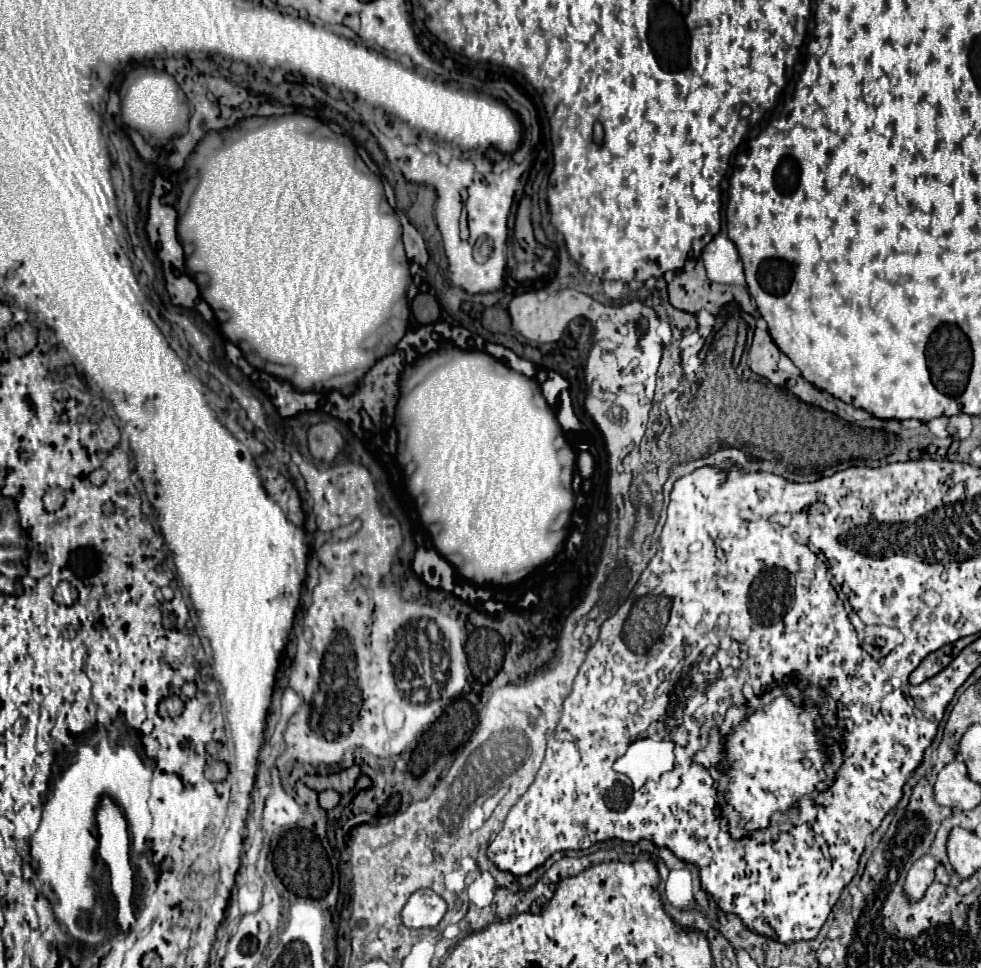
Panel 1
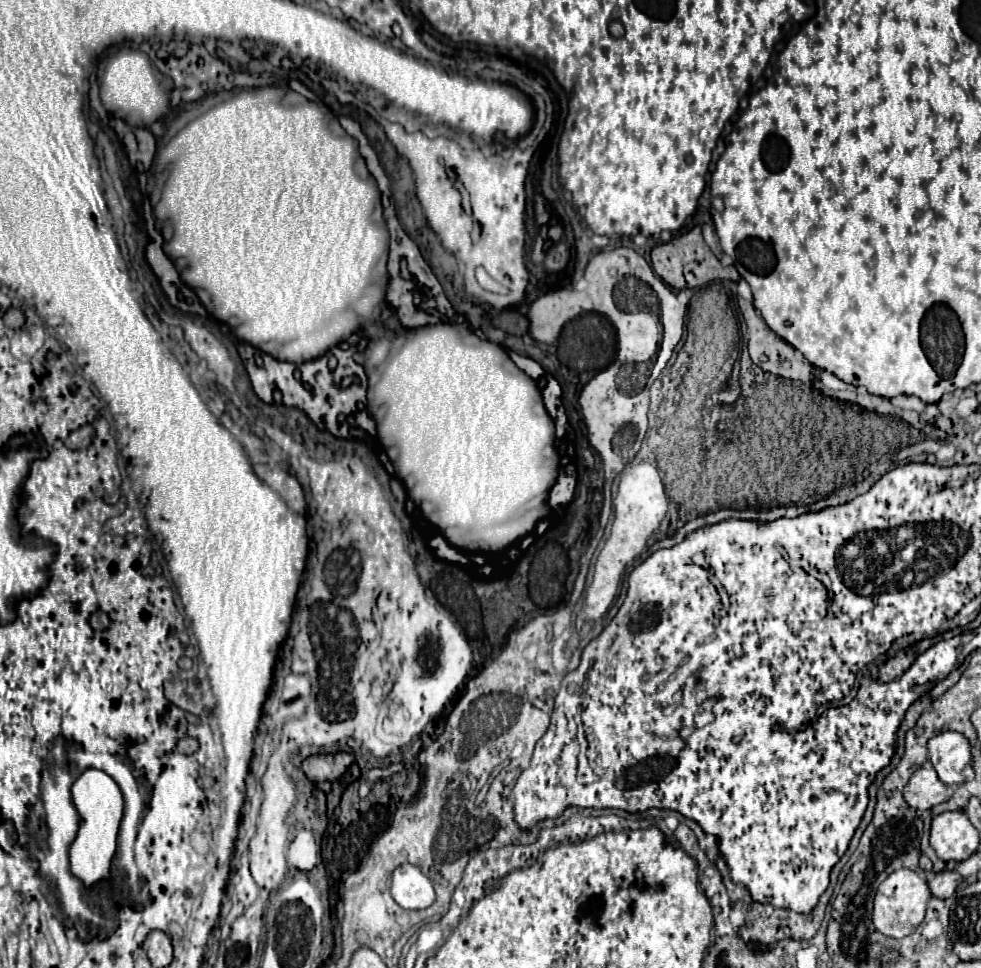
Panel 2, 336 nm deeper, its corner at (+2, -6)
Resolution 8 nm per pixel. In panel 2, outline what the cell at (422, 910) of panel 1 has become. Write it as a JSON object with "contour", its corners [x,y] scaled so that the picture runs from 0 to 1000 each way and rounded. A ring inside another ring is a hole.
{"contour":[[[412,892],[400,902],[400,927],[412,939],[434,939],[444,931],[440,910],[418,892]]]}

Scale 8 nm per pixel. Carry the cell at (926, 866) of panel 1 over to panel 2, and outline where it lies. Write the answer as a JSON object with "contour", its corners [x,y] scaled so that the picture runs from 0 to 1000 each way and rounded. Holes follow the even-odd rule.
{"contour":[[[915,898],[909,904],[905,904],[891,927],[891,943],[889,943],[889,954],[893,958],[893,962],[897,962],[899,966],[905,968],[924,968],[928,964],[934,962],[934,958],[942,951],[942,941],[944,941],[944,933],[950,927],[946,912],[940,904],[936,904],[930,898]]]}

